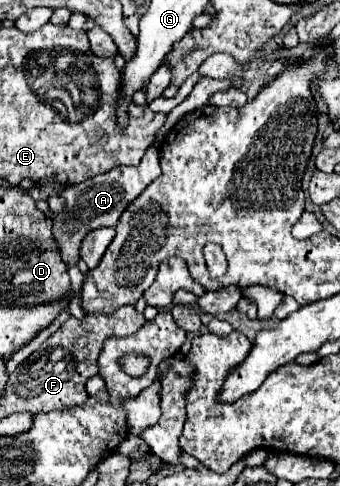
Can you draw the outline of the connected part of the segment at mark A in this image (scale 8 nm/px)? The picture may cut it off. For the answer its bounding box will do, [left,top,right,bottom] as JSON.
[52,146,160,266]

